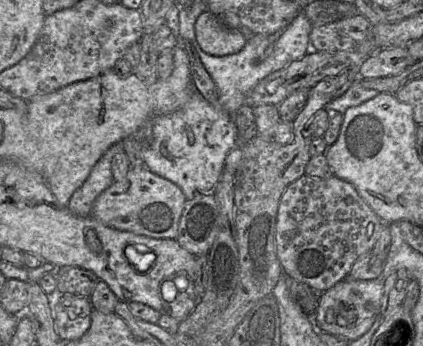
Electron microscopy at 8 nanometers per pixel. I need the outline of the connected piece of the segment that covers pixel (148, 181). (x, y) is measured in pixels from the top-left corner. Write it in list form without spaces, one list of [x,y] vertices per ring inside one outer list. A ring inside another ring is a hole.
[[[131,167],[122,181],[114,181],[96,198],[91,215],[117,230],[155,239],[176,239],[186,201],[182,190],[173,182],[152,173],[146,167]]]

